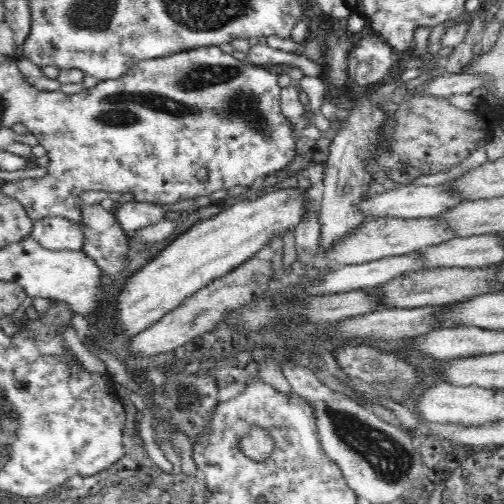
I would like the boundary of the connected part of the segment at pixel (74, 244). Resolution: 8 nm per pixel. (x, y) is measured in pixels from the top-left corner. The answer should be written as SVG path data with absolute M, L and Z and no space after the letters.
M62 216L36 219L31 236L46 250L82 251L84 233L80 224Z

